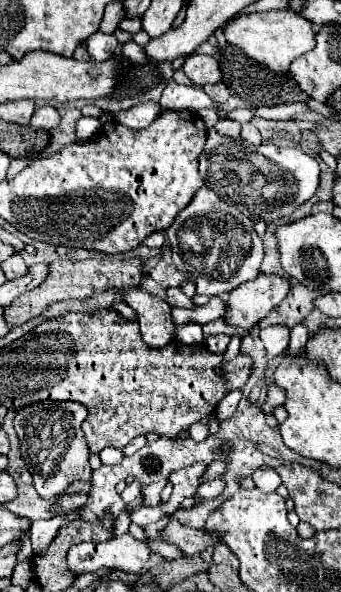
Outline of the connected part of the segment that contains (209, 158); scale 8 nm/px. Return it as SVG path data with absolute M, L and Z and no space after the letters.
M215 128L207 130L207 142L199 156L199 172L207 188L223 202L229 202L229 206L237 206L253 222L273 222L289 216L319 186L319 164L309 154L273 144L249 146L243 138L219 136Z

